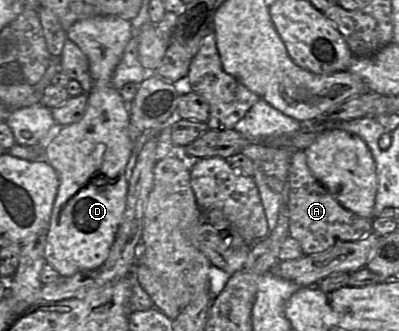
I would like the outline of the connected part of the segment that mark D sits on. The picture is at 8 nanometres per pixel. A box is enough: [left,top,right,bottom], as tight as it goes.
[45,16,133,277]

